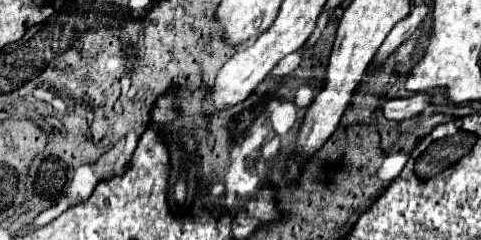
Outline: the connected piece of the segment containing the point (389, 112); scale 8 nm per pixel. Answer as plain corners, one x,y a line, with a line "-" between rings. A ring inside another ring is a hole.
414,94
410,98
392,98
386,104
382,104
382,112
388,120
408,120
414,116
420,116
424,108
430,106
432,96
430,94

